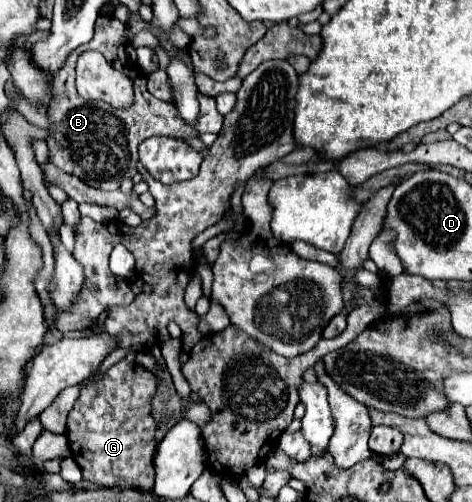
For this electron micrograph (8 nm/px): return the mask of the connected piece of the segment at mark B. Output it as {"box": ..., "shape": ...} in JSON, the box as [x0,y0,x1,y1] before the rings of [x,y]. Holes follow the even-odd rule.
{"box":[48,16,194,191],"shape":[[[99,16],[95,23],[94,35],[91,41],[81,45],[70,53],[70,59],[66,61],[66,67],[62,67],[58,79],[54,79],[54,97],[48,105],[48,155],[50,163],[62,169],[64,173],[76,175],[86,185],[104,189],[104,191],[116,191],[120,187],[120,181],[124,177],[136,175],[136,163],[138,163],[138,145],[156,135],[168,135],[187,139],[188,135],[194,135],[190,127],[186,127],[178,119],[178,111],[174,103],[160,101],[154,95],[150,95],[147,89],[147,79],[142,71],[136,71],[132,63],[128,63],[128,57],[122,57],[122,43],[124,43],[124,25],[111,16]],[[96,50],[104,53],[106,61],[128,75],[134,83],[134,103],[124,109],[112,109],[112,105],[92,105],[94,101],[84,101],[76,91],[76,61],[80,53]]]}

